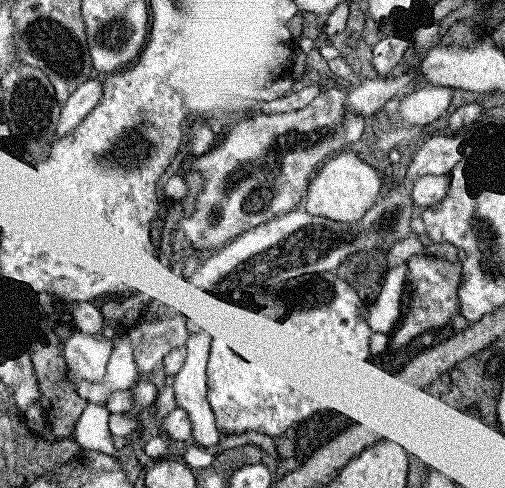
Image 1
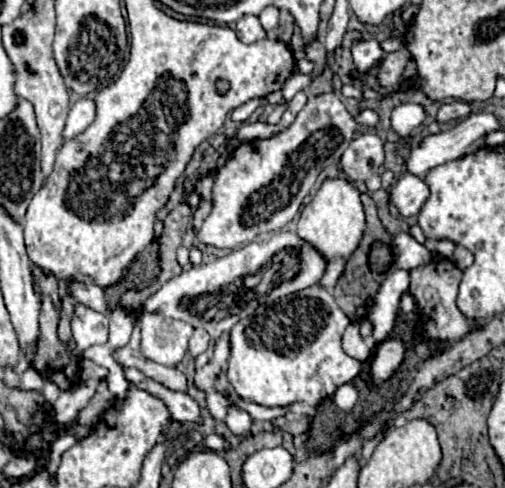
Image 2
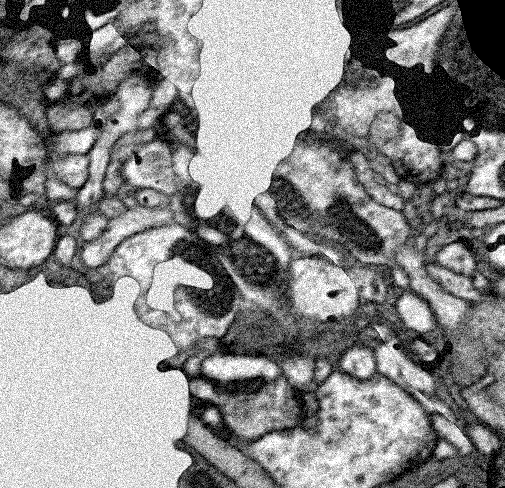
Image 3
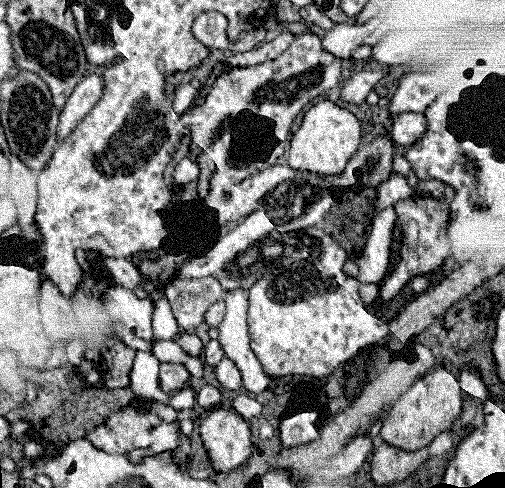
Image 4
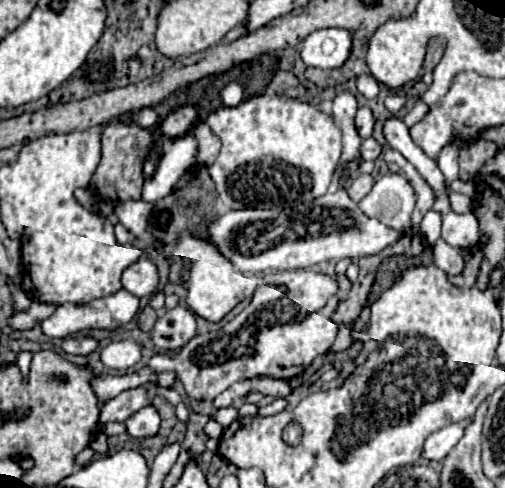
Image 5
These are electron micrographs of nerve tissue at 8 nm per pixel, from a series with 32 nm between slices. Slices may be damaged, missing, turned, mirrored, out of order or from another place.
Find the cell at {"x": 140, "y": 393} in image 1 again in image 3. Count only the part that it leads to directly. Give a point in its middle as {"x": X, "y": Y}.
{"x": 112, "y": 179}

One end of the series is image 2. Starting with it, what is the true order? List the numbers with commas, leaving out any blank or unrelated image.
2, 5, 3, 4, 1

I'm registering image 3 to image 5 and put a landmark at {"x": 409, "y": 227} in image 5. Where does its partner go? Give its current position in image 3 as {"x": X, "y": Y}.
{"x": 160, "y": 137}

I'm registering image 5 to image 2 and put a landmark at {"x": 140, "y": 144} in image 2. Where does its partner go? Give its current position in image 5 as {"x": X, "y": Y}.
{"x": 386, "y": 402}

